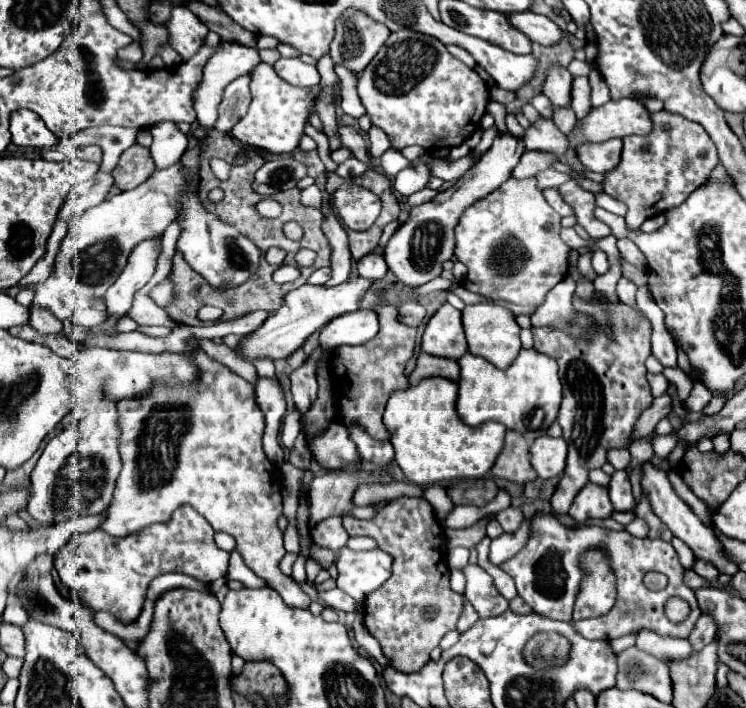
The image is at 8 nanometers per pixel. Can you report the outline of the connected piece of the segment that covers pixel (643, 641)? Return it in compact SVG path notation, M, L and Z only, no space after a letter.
M652 631L638 633L636 647L640 651L654 655L656 659L660 659L664 663L672 663L672 661L686 659L692 655L692 647L686 639L666 639L666 637L654 635Z

